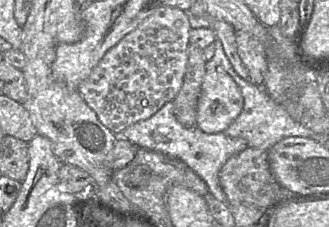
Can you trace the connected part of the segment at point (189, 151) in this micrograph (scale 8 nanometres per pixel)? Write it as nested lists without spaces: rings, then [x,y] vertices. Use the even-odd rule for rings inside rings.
[[[172,102],[164,104],[150,118],[126,127],[118,137],[123,137],[138,147],[157,151],[183,161],[204,180],[208,192],[223,204],[228,204],[228,201],[219,183],[219,172],[230,157],[248,147],[245,139],[229,137],[224,132],[207,134],[198,127],[185,128],[175,118]]]

